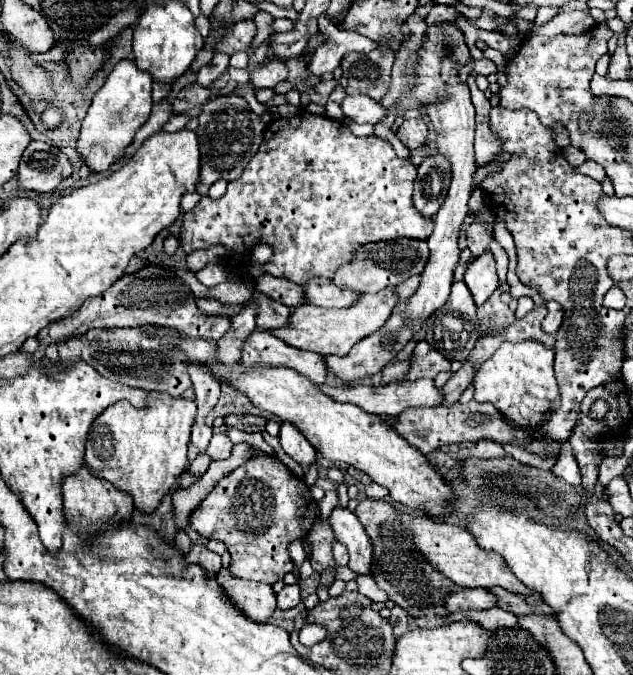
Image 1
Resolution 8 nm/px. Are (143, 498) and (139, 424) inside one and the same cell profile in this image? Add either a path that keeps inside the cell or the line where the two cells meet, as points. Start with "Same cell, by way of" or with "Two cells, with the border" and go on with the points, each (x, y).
Same cell, by way of (146, 495), (137, 467)

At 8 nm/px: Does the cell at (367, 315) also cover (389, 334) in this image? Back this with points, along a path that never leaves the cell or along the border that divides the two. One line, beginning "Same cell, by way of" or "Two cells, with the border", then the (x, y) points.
Two cells, with the border (357, 343), (364, 337), (368, 337), (368, 335), (377, 333), (382, 329), (388, 322), (397, 304)

